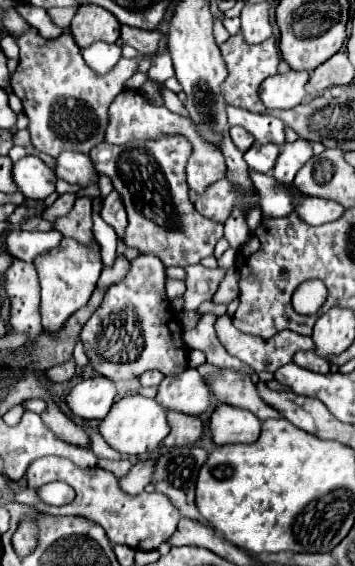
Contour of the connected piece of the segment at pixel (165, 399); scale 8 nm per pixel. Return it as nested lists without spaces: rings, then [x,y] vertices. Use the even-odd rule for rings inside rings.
[[[187,368],[179,376],[165,378],[157,388],[155,400],[173,412],[199,416],[209,408],[209,386],[195,368]]]

